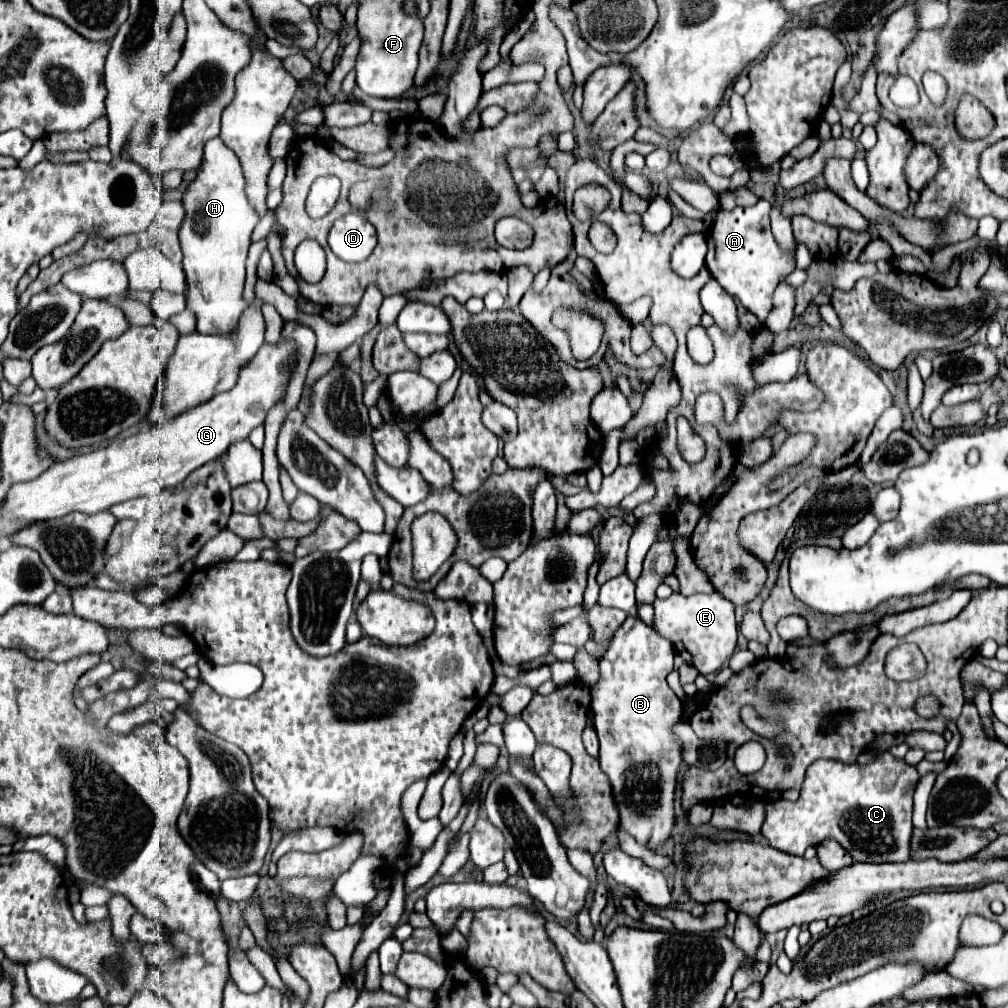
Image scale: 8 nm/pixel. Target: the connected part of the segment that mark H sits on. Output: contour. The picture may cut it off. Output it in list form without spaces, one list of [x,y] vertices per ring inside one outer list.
[[[212,138],[204,146],[204,158],[196,170],[196,178],[186,186],[182,206],[184,222],[180,226],[180,244],[184,252],[184,272],[188,280],[186,306],[198,318],[202,334],[232,334],[240,314],[248,306],[242,300],[246,256],[250,234],[262,220],[256,206],[244,194],[244,172],[236,154],[224,146],[222,138]]]

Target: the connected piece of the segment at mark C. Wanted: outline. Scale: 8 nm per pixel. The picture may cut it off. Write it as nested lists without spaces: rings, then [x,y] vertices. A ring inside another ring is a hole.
[[[880,752],[868,764],[816,760],[796,802],[766,804],[762,834],[776,850],[802,856],[808,846],[836,840],[854,862],[908,862],[912,840],[912,796],[920,774],[916,766]]]

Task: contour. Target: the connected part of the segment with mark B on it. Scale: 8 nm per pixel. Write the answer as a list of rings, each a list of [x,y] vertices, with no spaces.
[[[628,614],[600,660],[598,682],[590,688],[590,710],[594,710],[594,726],[600,740],[600,768],[612,786],[620,814],[618,826],[652,852],[672,836],[676,824],[674,794],[680,766],[684,764],[684,744],[672,730],[682,720],[684,708],[666,684],[672,668],[672,642],[656,634],[638,616]]]

